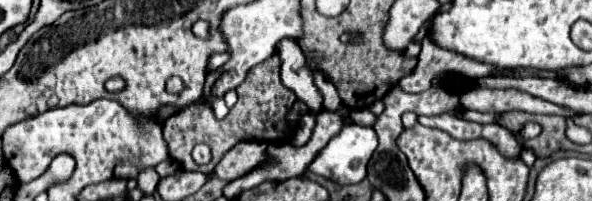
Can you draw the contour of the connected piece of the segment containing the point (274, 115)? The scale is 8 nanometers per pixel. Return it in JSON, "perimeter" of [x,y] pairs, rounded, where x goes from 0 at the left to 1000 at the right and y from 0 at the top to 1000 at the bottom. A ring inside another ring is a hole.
{"perimeter":[[[470,269],[456,279],[449,308],[429,328],[422,368],[416,378],[416,408],[409,408],[399,458],[402,458],[402,507],[389,547],[389,567],[378,597],[365,597],[358,547],[351,527],[318,527],[304,547],[301,567],[287,577],[277,607],[277,677],[287,786],[297,796],[311,846],[334,846],[334,856],[358,856],[361,826],[375,796],[375,776],[402,706],[409,697],[470,697],[486,677],[483,627],[476,617],[486,547],[500,507],[500,478],[473,418],[473,289]],[[473,667],[473,677],[470,677]],[[331,716],[351,716],[358,746],[358,796],[345,826],[334,826],[324,796],[324,736]]]}

